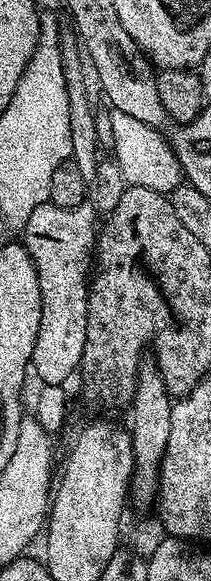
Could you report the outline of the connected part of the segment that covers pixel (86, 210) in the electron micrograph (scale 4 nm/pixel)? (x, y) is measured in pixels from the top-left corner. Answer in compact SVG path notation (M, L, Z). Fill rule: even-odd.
M50 203L46 205L38 205L33 211L33 215L29 215L29 223L25 223L25 227L21 231L21 243L29 251L29 255L33 259L33 263L37 267L37 283L41 283L41 327L37 331L37 343L33 343L33 355L31 356L30 368L40 377L43 385L63 385L71 376L76 376L77 370L83 363L83 352L85 351L85 331L87 330L87 291L89 288L89 274L93 269L93 250L97 245L97 214L94 204L84 203L66 209L65 207L57 207Z

